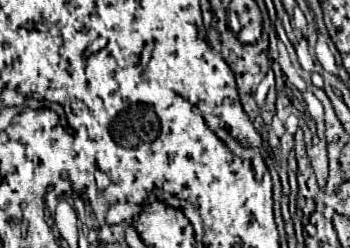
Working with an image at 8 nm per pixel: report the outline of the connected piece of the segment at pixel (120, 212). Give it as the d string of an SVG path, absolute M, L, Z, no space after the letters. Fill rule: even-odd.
M115 204L111 206L111 210L108 210L106 221L109 224L123 224L125 220L138 215L143 206L129 205L129 204Z

